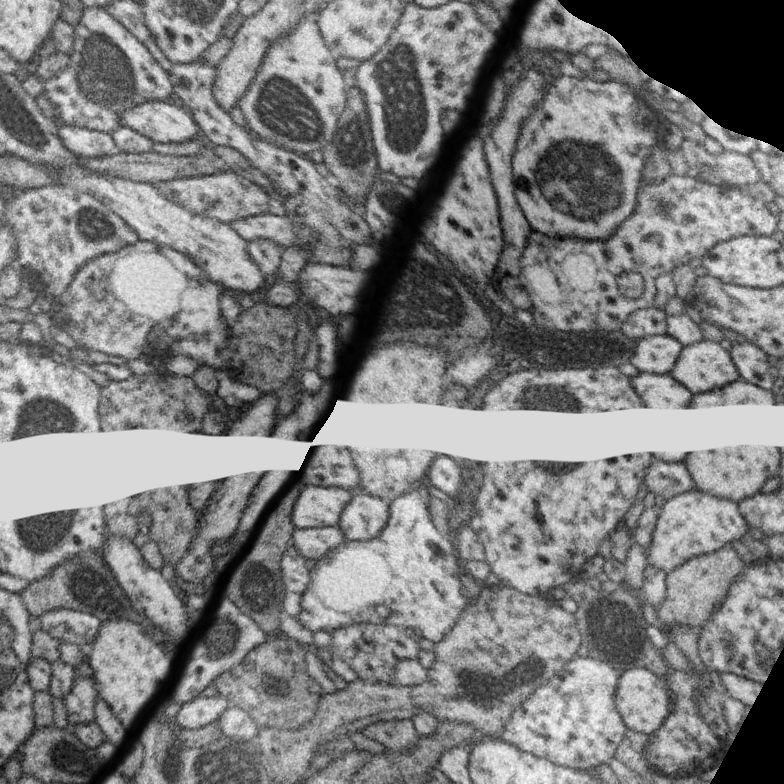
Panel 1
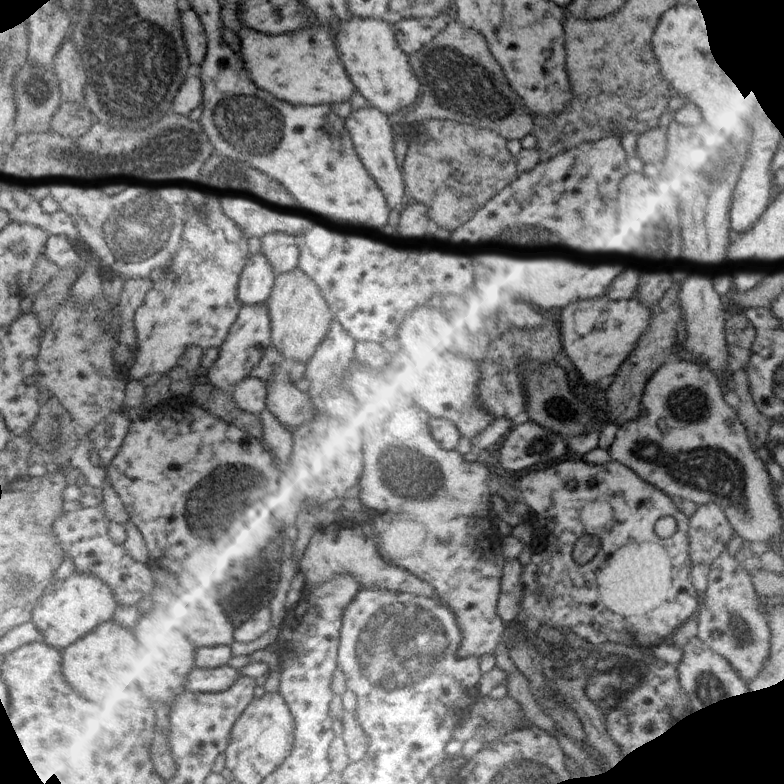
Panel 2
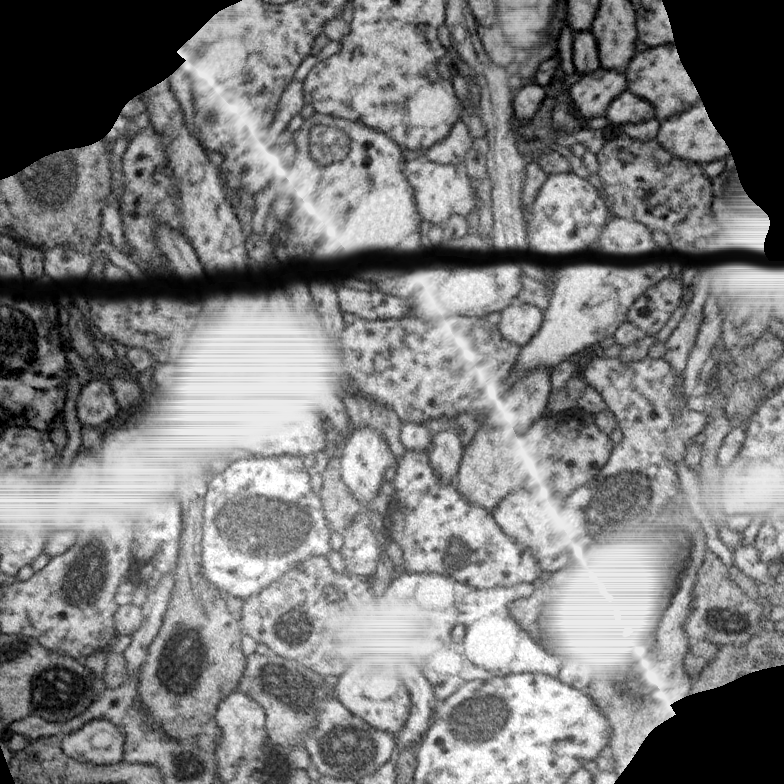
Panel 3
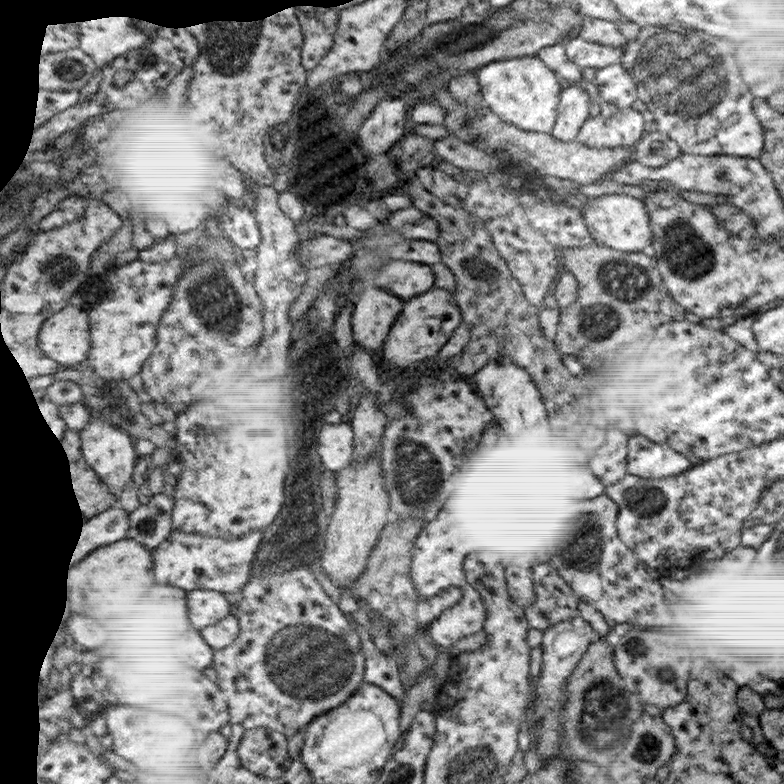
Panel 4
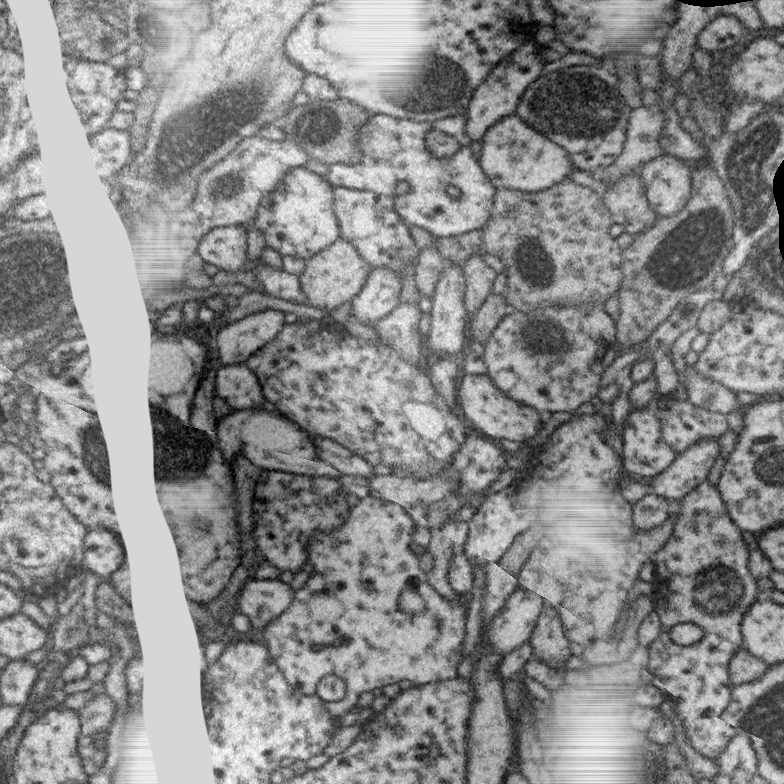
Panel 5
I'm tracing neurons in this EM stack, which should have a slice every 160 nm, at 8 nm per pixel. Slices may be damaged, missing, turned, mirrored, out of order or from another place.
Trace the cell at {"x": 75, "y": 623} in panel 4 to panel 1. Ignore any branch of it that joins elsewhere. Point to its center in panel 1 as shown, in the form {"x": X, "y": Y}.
{"x": 751, "y": 362}

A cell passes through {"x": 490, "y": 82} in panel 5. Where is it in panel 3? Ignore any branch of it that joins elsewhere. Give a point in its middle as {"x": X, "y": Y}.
{"x": 420, "y": 698}

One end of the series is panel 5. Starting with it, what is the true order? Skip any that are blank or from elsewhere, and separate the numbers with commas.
5, 3, 2, 1, 4

